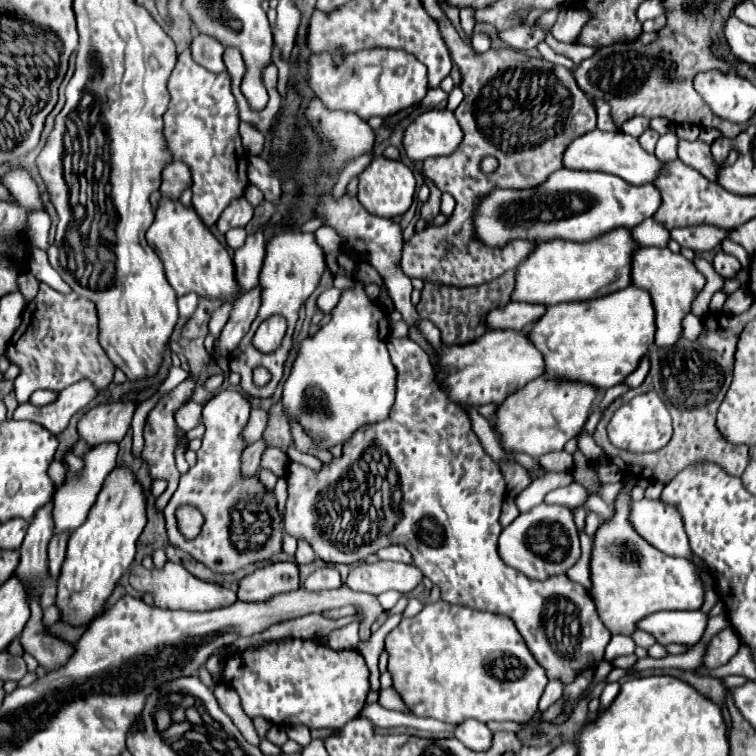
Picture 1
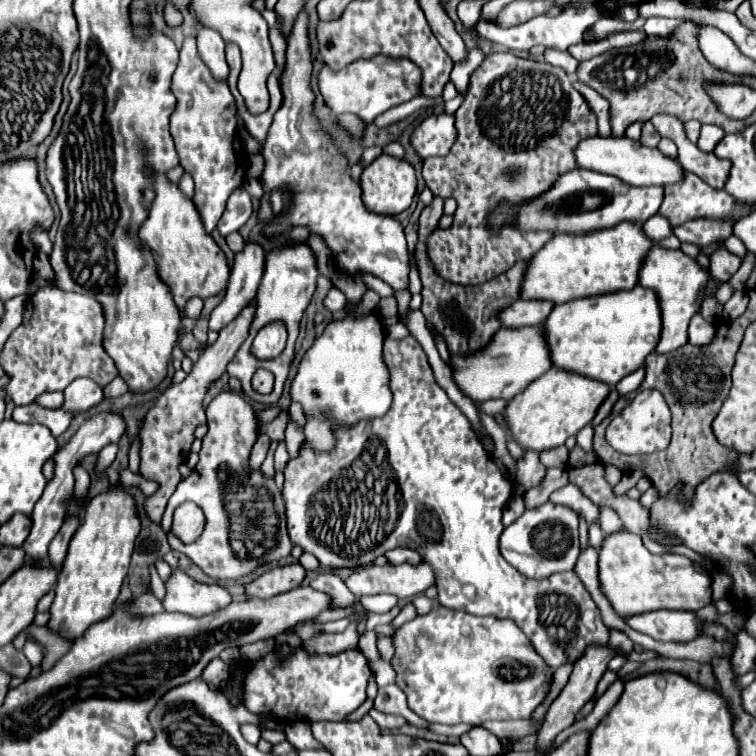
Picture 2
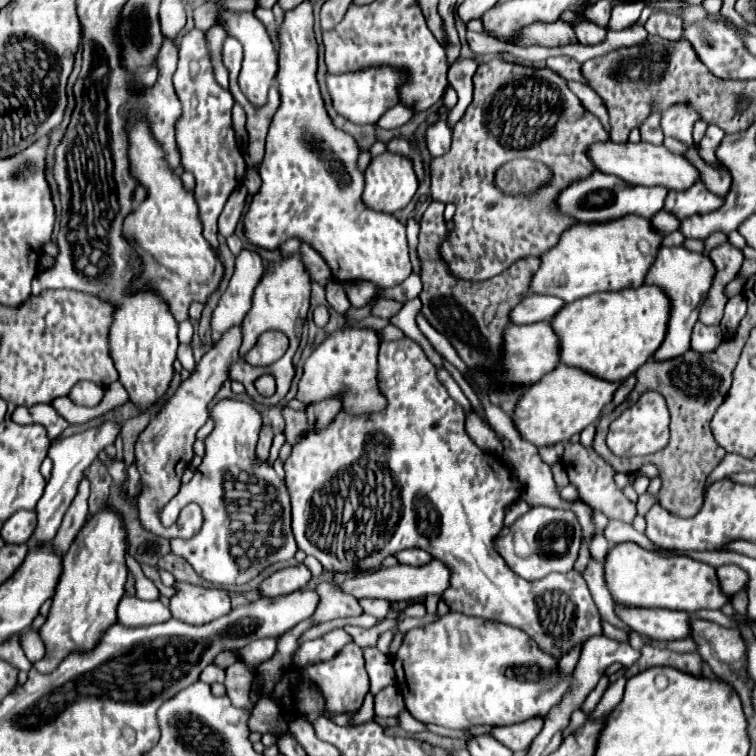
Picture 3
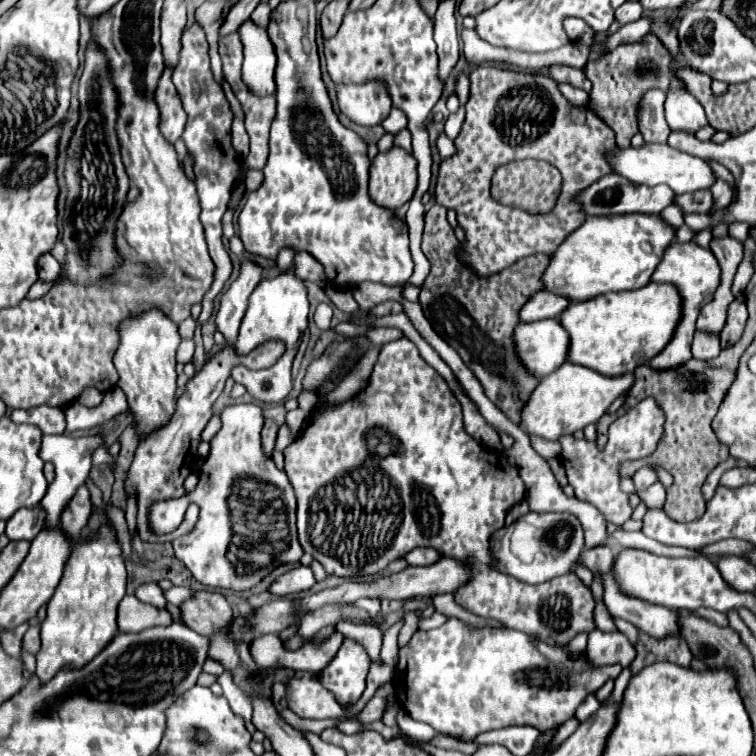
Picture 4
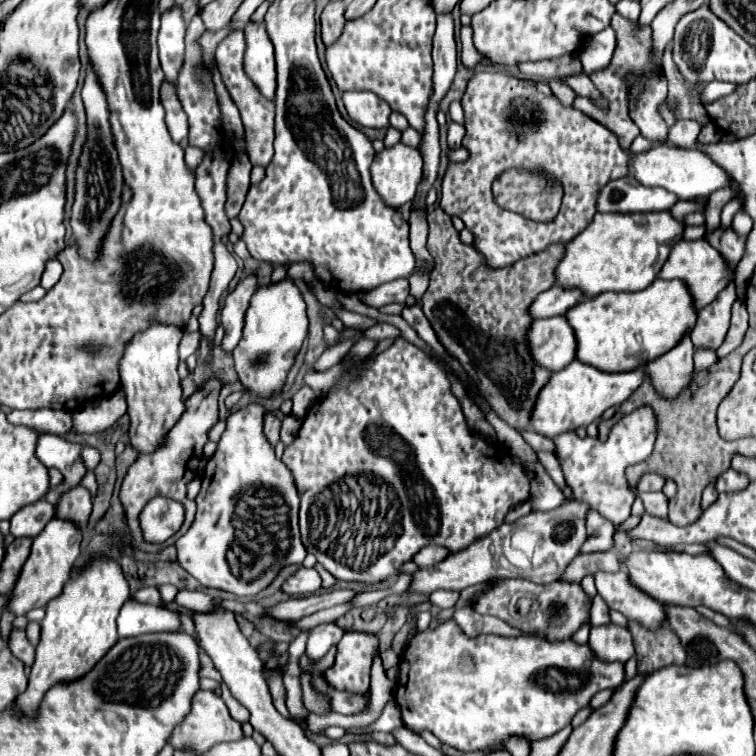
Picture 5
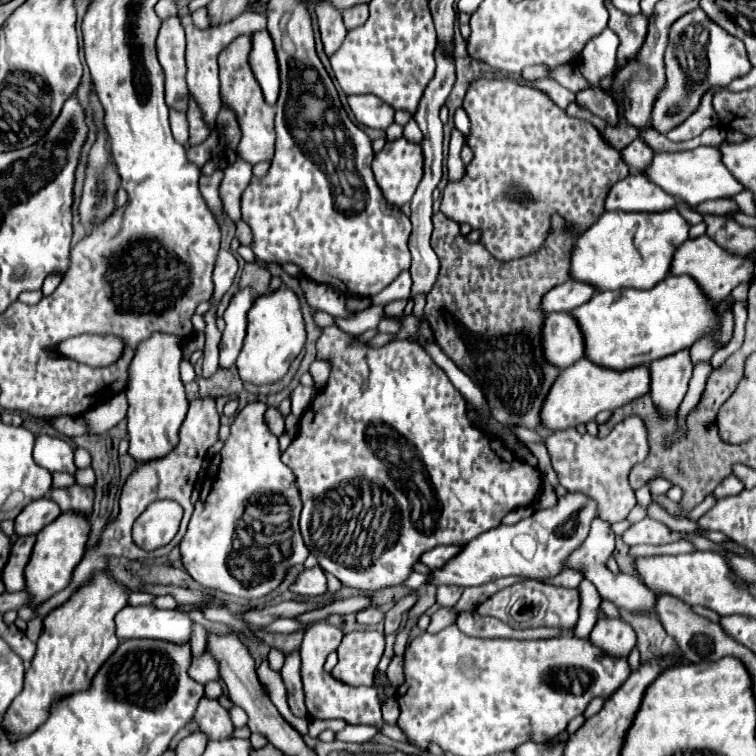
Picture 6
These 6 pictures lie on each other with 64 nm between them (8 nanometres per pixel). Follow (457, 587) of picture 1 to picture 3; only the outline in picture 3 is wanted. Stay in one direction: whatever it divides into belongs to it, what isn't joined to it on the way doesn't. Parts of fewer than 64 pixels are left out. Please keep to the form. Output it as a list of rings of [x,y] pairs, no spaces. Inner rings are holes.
[[[402,338],[402,340],[394,340],[394,342],[382,342],[378,364],[380,364],[380,390],[384,392],[384,396],[388,396],[388,408],[376,416],[344,416],[344,412],[340,412],[326,430],[322,430],[320,434],[304,436],[292,448],[292,454],[284,464],[286,488],[288,488],[288,496],[290,496],[290,504],[292,504],[292,532],[294,532],[298,548],[302,548],[306,554],[318,558],[326,570],[336,570],[336,572],[374,570],[374,568],[380,568],[380,560],[384,556],[390,556],[390,554],[404,550],[404,548],[422,548],[434,560],[444,562],[450,570],[450,586],[444,592],[444,600],[448,602],[450,610],[456,610],[456,612],[462,612],[468,616],[480,616],[480,618],[512,624],[512,626],[524,630],[528,636],[532,636],[536,640],[536,644],[540,646],[540,650],[548,652],[554,658],[568,654],[572,648],[584,644],[590,636],[602,634],[602,620],[600,620],[598,608],[596,608],[596,604],[588,592],[584,578],[576,570],[572,570],[568,574],[552,574],[552,576],[546,576],[544,580],[538,580],[538,582],[526,582],[520,576],[516,576],[508,568],[508,564],[502,560],[502,556],[496,552],[494,540],[502,530],[502,520],[504,520],[506,508],[520,494],[520,482],[516,480],[516,476],[508,470],[508,466],[496,454],[486,452],[472,442],[472,438],[468,436],[468,432],[464,428],[464,422],[466,422],[464,410],[448,396],[446,388],[438,382],[436,366],[428,360],[422,346],[410,338]]]

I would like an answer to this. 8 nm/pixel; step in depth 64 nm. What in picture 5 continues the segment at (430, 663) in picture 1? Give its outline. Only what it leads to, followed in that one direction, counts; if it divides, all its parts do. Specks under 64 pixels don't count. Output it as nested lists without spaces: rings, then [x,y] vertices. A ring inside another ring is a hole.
[[[448,620],[434,630],[416,632],[400,658],[400,678],[394,700],[402,710],[402,720],[410,730],[430,730],[440,742],[460,750],[494,750],[512,734],[540,740],[556,734],[590,698],[604,688],[618,688],[624,680],[624,664],[602,662],[592,656],[588,646],[572,640],[548,642],[542,636],[498,636],[480,634],[468,638],[462,628]]]

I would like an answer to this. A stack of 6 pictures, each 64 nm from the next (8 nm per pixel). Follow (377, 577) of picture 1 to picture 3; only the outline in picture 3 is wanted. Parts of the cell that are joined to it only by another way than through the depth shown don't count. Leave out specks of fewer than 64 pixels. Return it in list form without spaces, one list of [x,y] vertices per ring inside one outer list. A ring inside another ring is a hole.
[[[432,560],[424,566],[390,566],[390,568],[378,568],[378,570],[368,570],[368,572],[360,572],[354,578],[348,578],[342,586],[344,592],[352,592],[352,596],[356,598],[388,598],[392,602],[398,600],[416,600],[416,598],[424,598],[428,594],[442,594],[444,588],[448,588],[448,580],[450,580],[450,572],[444,564],[440,564],[438,560]]]

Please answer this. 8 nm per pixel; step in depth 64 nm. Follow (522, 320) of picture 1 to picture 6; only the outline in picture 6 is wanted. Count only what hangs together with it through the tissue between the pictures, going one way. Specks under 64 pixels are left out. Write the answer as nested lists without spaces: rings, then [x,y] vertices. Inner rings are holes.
[[[576,280],[564,282],[560,286],[554,286],[552,292],[546,292],[540,302],[540,310],[544,314],[552,312],[570,312],[578,308],[580,304],[588,302],[596,290],[588,284],[580,284]]]

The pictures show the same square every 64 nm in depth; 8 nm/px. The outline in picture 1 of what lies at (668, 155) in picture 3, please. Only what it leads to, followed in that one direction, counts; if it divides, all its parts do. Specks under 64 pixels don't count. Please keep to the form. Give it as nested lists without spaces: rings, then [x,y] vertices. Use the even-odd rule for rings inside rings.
[[[598,128],[576,138],[564,150],[562,164],[564,168],[570,168],[570,170],[596,170],[596,172],[614,174],[630,184],[652,182],[658,176],[658,170],[662,168],[662,162],[654,154],[644,152],[634,136],[628,136],[624,132],[602,132]]]

